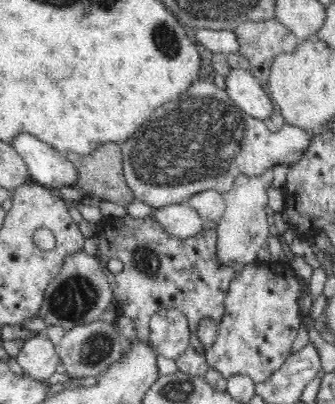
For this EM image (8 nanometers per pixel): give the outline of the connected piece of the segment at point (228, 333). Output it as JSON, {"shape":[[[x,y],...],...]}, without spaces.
{"shape":[[[256,262],[242,266],[236,279],[229,284],[222,321],[218,324],[217,341],[205,352],[209,367],[217,370],[226,380],[245,375],[255,383],[265,382],[275,371],[279,371],[292,354],[292,344],[302,315],[297,301],[303,289],[309,290],[308,287],[309,281],[295,274],[288,264]]]}

